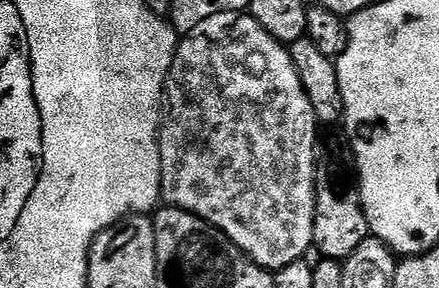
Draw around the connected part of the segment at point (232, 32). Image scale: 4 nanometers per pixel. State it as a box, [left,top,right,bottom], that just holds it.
[157,16,319,272]

